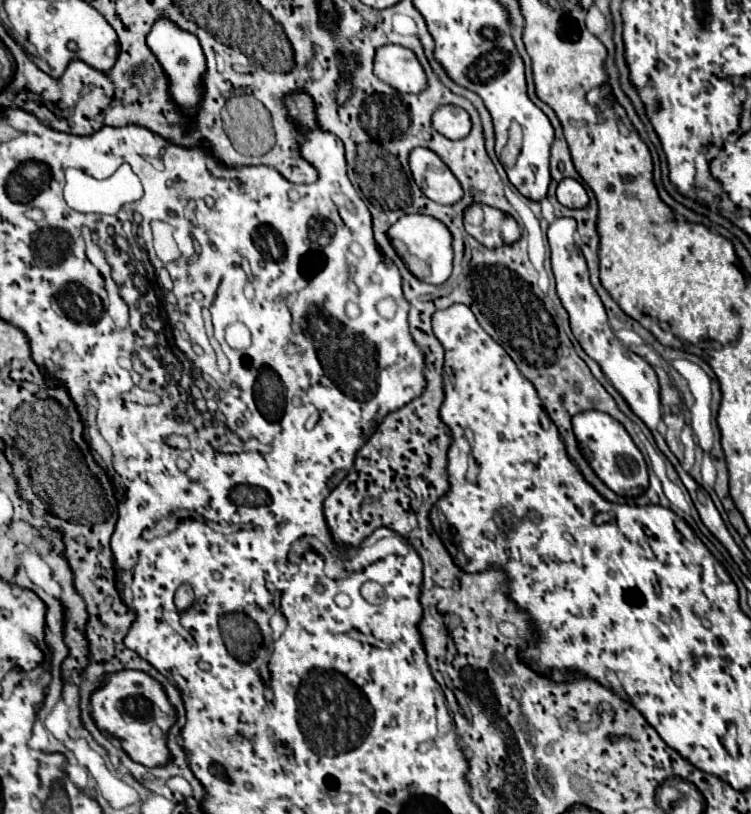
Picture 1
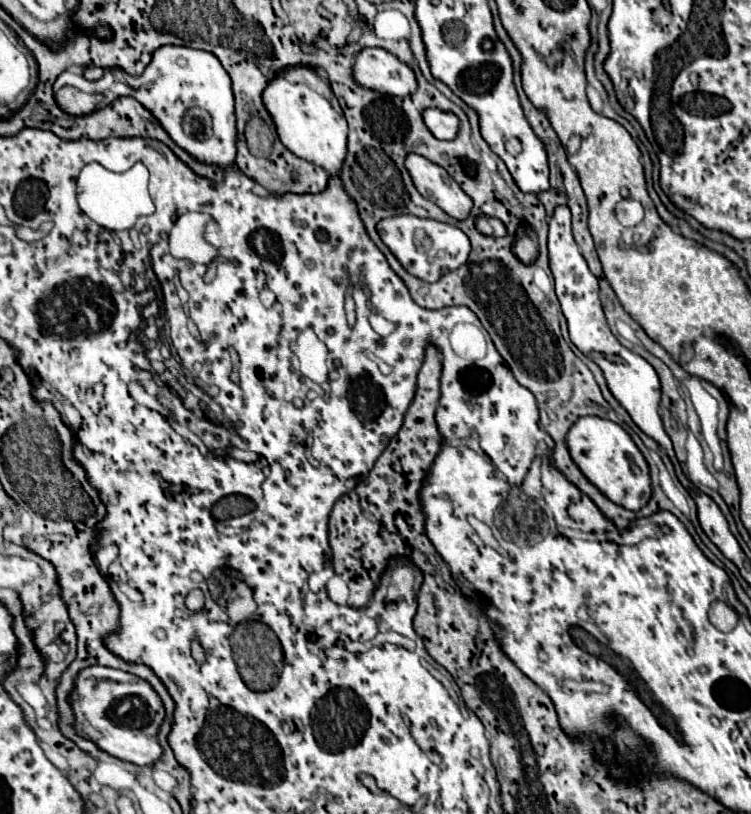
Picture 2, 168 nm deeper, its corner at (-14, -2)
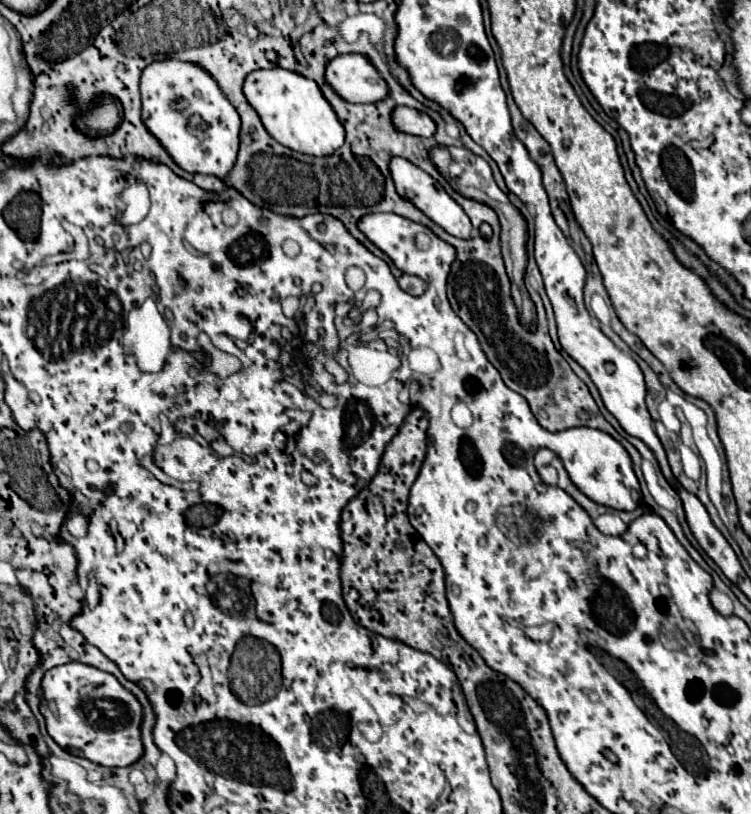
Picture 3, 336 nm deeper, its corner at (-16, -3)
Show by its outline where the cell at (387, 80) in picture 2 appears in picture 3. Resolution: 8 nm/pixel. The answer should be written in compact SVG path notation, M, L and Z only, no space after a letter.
M338 55L326 65L324 79L348 103L376 103L386 99L388 87L364 55Z

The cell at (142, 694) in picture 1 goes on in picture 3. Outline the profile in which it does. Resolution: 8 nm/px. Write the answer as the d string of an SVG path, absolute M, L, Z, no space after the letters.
M70 661L68 665L46 671L40 689L40 711L46 719L46 731L62 749L74 751L78 757L104 767L128 767L142 757L142 707L116 677Z

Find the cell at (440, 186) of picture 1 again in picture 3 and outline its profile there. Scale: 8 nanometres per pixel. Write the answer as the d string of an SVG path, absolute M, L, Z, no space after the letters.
M392 157L392 161L388 163L388 169L392 173L396 193L400 193L400 197L404 197L406 201L412 201L412 205L416 205L416 209L420 209L426 217L430 217L446 233L450 233L450 235L454 235L458 239L472 237L472 225L470 225L468 215L462 211L462 207L444 189L438 187L438 183L428 173L424 173L420 167L412 165L410 161L406 161L402 157Z

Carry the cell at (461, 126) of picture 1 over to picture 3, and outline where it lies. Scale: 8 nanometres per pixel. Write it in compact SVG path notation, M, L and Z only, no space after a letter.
M396 107L396 113L392 113L392 123L402 133L410 133L418 137L432 137L436 131L436 125L428 115L410 107Z

